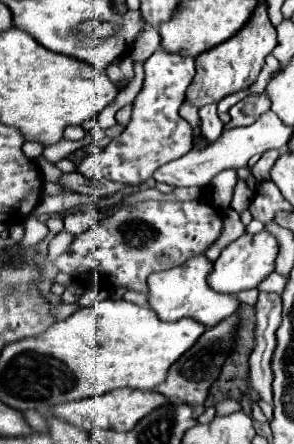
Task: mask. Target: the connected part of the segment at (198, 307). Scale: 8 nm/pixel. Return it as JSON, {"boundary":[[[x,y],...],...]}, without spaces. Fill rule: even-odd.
{"boundary":[[[195,256],[189,258],[183,266],[165,270],[165,272],[155,272],[149,276],[149,306],[157,316],[165,322],[177,322],[181,318],[193,318],[201,322],[205,328],[213,328],[219,324],[223,318],[229,318],[237,306],[239,300],[235,296],[225,296],[217,294],[207,286],[207,274],[211,272],[211,262],[205,260],[205,256]]]}

